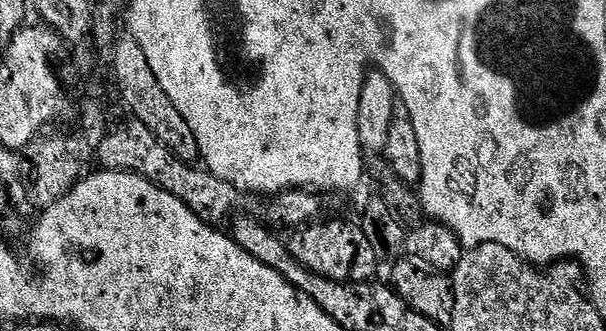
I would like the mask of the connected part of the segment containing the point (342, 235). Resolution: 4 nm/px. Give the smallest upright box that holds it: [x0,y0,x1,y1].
[286,220,379,282]

